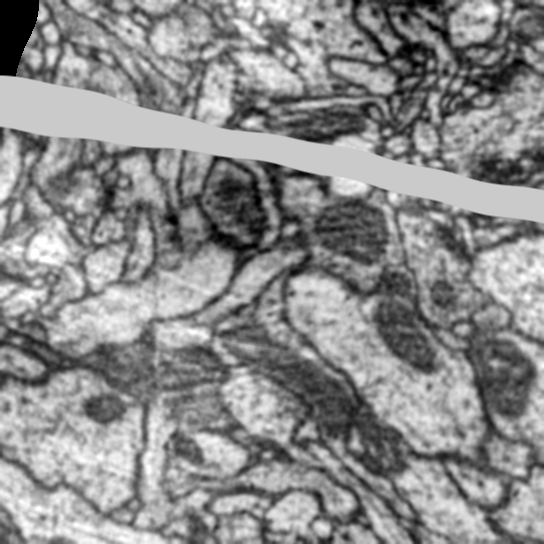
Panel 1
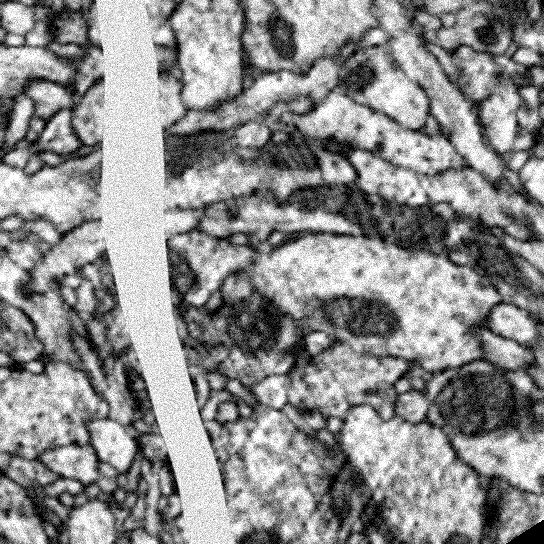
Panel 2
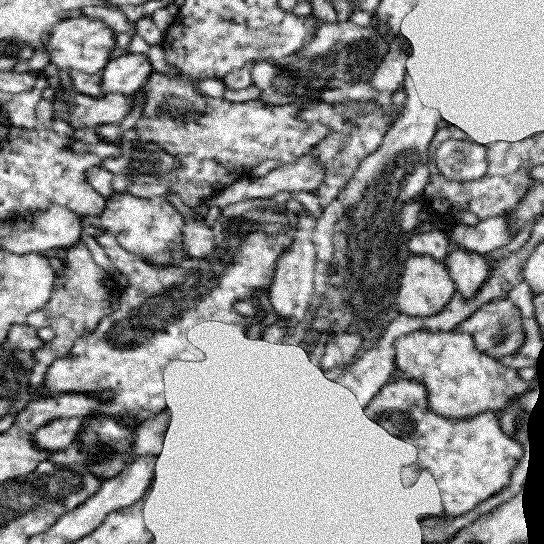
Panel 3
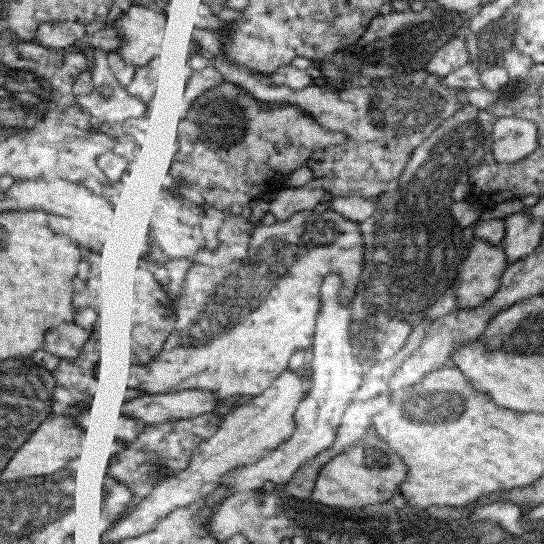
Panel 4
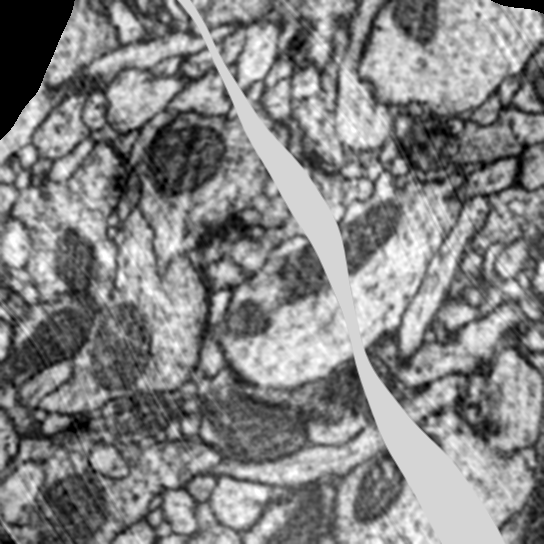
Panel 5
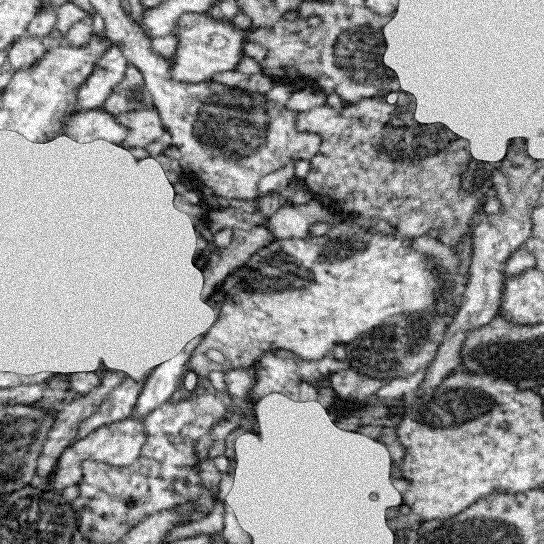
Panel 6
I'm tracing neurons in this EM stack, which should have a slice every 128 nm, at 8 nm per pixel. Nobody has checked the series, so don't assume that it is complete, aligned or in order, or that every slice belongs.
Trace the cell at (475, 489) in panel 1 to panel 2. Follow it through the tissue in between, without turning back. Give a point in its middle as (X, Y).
(510, 321)

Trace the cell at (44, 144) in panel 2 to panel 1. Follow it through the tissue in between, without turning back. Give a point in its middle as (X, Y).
(107, 230)

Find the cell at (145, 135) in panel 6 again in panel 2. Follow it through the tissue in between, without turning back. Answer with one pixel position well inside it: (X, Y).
(75, 462)

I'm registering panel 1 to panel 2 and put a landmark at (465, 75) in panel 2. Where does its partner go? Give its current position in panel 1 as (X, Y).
(230, 507)

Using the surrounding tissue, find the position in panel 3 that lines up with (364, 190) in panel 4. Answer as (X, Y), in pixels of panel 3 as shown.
(315, 193)

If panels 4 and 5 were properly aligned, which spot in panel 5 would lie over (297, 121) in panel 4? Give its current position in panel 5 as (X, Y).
(153, 241)

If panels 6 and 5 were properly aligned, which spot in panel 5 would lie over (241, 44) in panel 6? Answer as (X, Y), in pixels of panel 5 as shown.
(104, 139)

